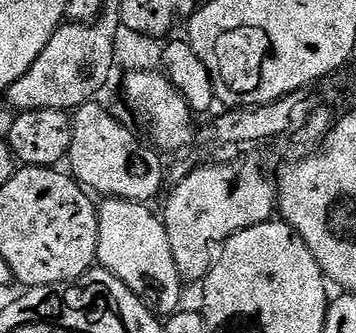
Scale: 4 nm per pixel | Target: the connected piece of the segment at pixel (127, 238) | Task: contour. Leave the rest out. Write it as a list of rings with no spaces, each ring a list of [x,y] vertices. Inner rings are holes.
[[[105,197],[98,206],[100,223],[98,224],[96,260],[103,269],[118,276],[118,280],[122,280],[122,284],[131,288],[148,305],[149,310],[157,315],[167,316],[181,309],[180,286],[182,287],[182,279],[178,272],[178,264],[174,264],[174,252],[170,252],[170,240],[161,215],[157,211],[155,214],[151,210],[152,208],[151,205],[142,202]]]

